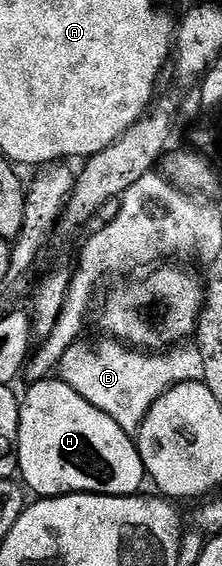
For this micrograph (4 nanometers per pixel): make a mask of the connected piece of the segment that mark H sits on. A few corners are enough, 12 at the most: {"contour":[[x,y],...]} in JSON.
{"contour":[[61,379],[20,401],[39,498],[141,494],[135,438]]}

